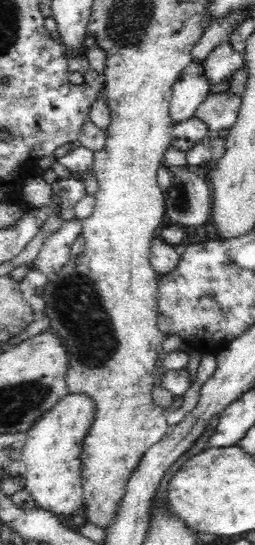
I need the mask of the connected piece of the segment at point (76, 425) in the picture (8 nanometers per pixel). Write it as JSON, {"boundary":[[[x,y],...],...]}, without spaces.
{"boundary":[[[68,393],[56,402],[52,410],[44,412],[42,418],[27,430],[27,439],[23,451],[21,452],[21,459],[26,465],[25,488],[30,491],[34,501],[38,507],[42,507],[54,515],[65,519],[68,516],[78,515],[83,504],[83,488],[81,481],[82,461],[81,454],[83,450],[83,442],[92,426],[96,417],[96,403],[90,399],[86,393]]]}

